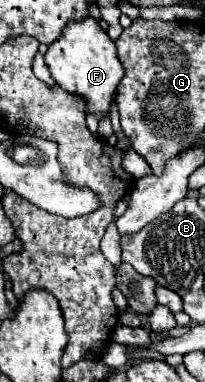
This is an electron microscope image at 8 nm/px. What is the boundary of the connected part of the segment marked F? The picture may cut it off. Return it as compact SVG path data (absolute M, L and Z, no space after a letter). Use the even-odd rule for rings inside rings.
M93 17L67 25L61 39L57 39L49 47L45 63L51 71L51 77L57 81L61 89L65 89L67 93L75 93L85 101L87 115L91 113L97 119L103 119L111 113L111 103L117 97L117 85L123 79L125 69L117 59L115 43L109 39L109 35L99 27L99 23Z

